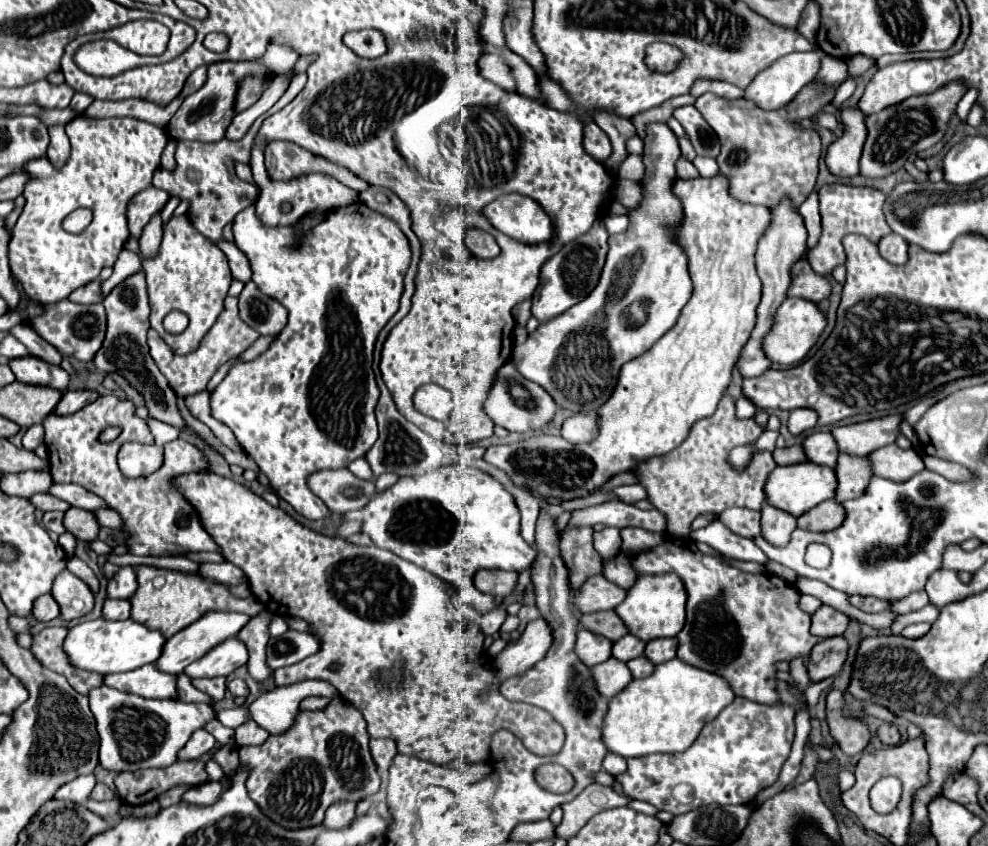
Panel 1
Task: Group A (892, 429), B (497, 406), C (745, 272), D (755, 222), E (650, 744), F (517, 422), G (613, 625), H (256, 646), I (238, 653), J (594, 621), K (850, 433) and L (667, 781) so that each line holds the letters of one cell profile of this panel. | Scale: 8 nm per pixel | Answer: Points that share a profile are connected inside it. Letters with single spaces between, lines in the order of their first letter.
A K
B F
C D
E
G J
H
I
L

